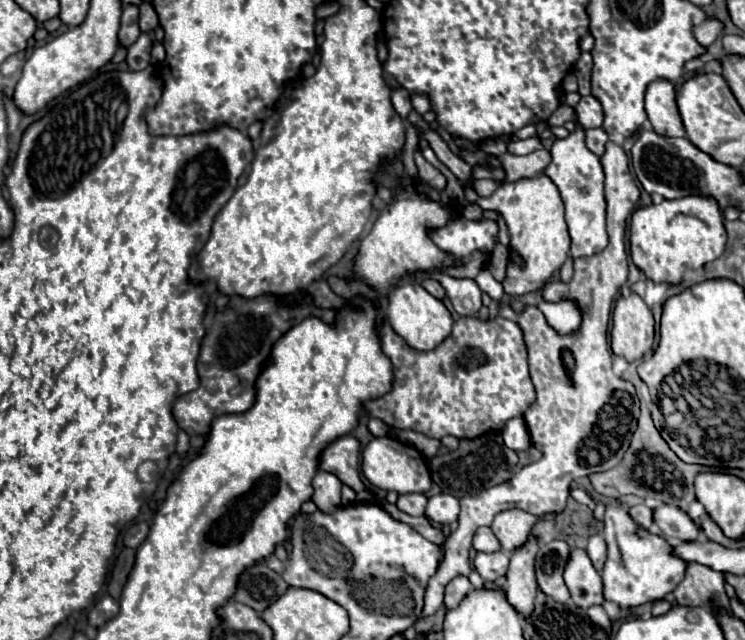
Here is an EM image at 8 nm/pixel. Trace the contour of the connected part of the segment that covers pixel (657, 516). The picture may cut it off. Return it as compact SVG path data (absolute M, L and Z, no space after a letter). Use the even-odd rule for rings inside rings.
M663 504L653 510L653 522L657 530L671 540L695 540L699 534L699 528L693 524L693 520L677 506Z

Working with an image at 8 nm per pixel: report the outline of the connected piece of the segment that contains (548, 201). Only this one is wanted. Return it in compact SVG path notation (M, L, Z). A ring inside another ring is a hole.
M543 174L499 186L489 198L482 198L472 188L465 189L465 199L479 204L481 208L491 208L501 214L509 230L509 262L507 276L503 280L503 290L507 296L523 296L527 292L541 290L551 276L561 268L569 256L569 234L563 214L563 202L557 186Z

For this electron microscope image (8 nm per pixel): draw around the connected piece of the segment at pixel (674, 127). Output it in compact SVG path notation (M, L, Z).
M655 80L645 92L645 110L653 130L659 136L685 136L685 126L675 104L675 86L665 80Z

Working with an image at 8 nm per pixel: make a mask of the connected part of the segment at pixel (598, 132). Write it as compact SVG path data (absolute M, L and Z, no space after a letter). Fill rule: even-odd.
M593 128L593 130L585 132L585 146L597 156L603 156L607 140L609 140L609 136L607 136L607 132L603 128Z

